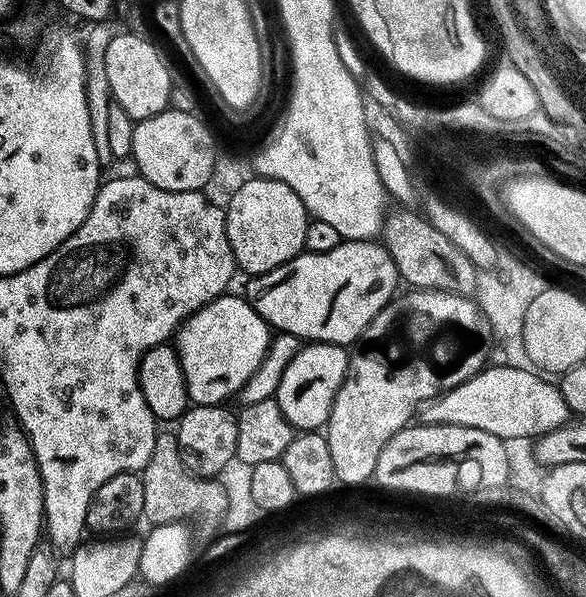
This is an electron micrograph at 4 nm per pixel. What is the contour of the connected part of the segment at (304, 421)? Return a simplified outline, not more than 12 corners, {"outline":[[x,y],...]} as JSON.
{"outline":[[298,346],[275,396],[298,432],[324,428],[350,352]]}

